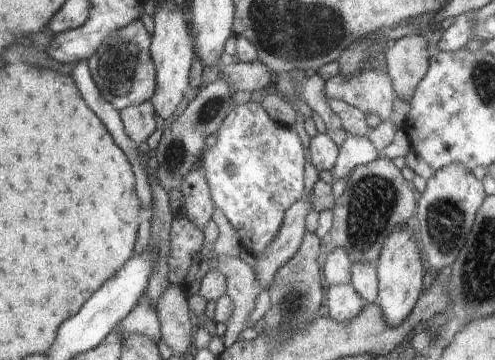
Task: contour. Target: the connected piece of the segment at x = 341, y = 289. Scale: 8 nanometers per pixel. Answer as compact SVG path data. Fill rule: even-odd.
M350 284L328 287L325 291L324 315L334 322L350 322L367 304Z

